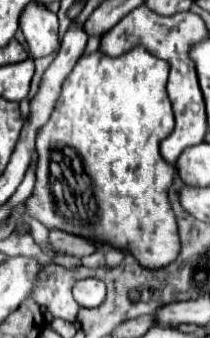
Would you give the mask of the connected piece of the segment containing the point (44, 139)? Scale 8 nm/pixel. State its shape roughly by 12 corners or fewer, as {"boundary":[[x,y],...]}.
{"boundary":[[80,57],[24,213],[170,265],[168,65]]}

